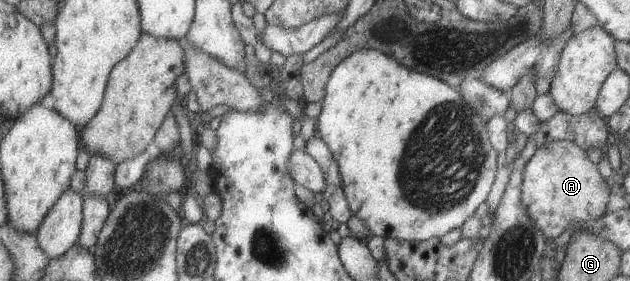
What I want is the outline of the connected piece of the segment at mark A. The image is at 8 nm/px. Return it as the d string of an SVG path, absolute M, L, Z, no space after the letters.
M557 141L540 147L525 164L521 184L521 207L529 219L539 228L542 236L548 242L553 242L572 224L596 220L605 214L608 197L612 188L608 188L595 164L592 164L586 152L570 141Z

